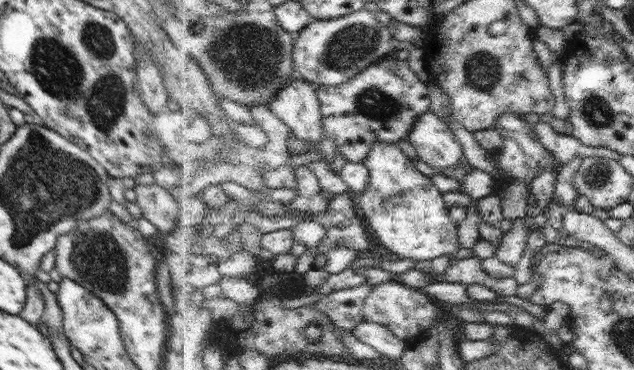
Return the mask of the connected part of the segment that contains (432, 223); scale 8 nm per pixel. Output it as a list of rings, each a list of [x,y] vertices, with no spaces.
[[[379,142],[365,163],[371,169],[371,184],[361,195],[359,209],[385,248],[401,258],[433,260],[463,249],[459,224],[447,208],[443,191],[433,178],[423,174],[401,146]]]

